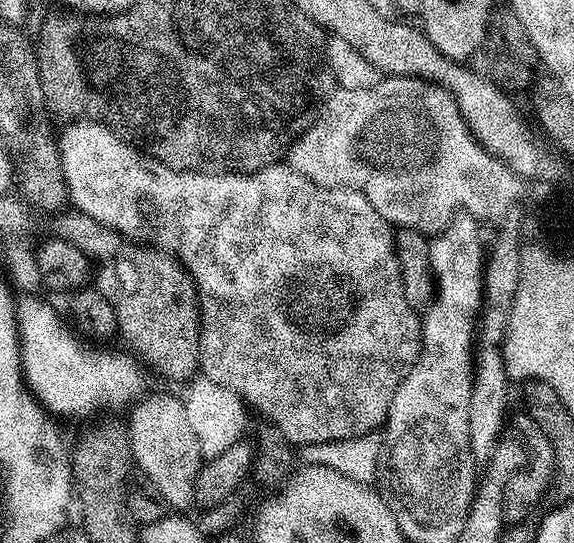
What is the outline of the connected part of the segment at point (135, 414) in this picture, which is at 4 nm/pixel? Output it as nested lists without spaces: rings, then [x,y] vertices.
[[[152,392],[139,399],[131,412],[128,437],[133,463],[137,463],[137,469],[159,489],[167,507],[176,512],[186,511],[189,505],[193,505],[194,480],[204,459],[188,422],[185,403],[179,397]]]

